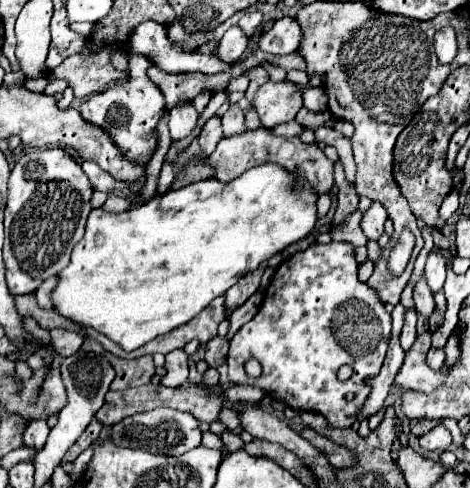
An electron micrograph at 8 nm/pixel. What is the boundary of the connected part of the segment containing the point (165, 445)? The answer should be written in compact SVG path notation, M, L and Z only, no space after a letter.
M156 408L150 412L134 414L130 418L124 418L122 422L112 426L112 438L120 446L130 446L130 448L142 448L152 454L164 454L164 456L180 456L186 454L188 450L200 446L202 430L200 422L186 412L178 412L172 408Z

